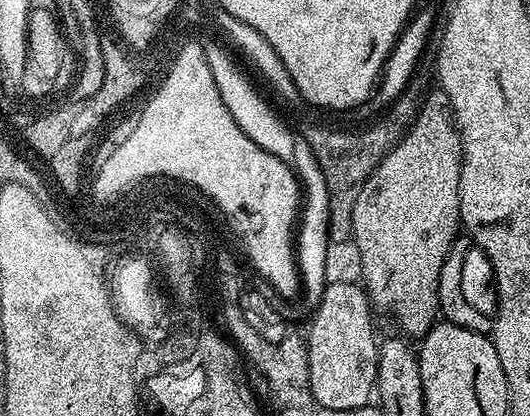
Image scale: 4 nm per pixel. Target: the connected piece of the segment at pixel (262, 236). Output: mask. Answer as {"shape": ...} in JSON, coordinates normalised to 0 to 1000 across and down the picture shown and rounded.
{"shape":[[[370,103],[343,127],[325,185],[313,190],[313,212],[274,267],[266,303],[226,353],[223,375],[211,377],[209,397],[196,404],[191,428],[196,457],[191,469],[208,471],[215,452],[238,452],[238,433],[253,435],[253,423],[275,423],[275,413],[328,413],[328,423],[366,433],[366,442],[389,452],[389,462],[404,462],[404,471],[419,481],[419,500],[434,510],[438,526],[449,529],[449,548],[457,548],[457,567],[464,567],[464,587],[472,587],[475,644],[498,671],[509,673],[511,688],[528,709],[555,712],[560,702],[564,709],[566,635],[562,644],[555,627],[555,548],[558,558],[558,531],[566,519],[566,435],[549,397],[506,370],[506,361],[494,361],[440,291],[408,212],[406,190],[387,147],[385,120],[374,125],[375,118]]]}

